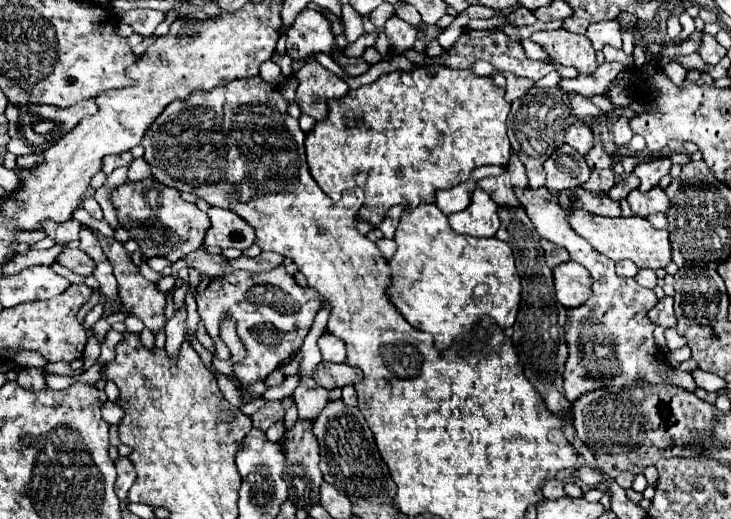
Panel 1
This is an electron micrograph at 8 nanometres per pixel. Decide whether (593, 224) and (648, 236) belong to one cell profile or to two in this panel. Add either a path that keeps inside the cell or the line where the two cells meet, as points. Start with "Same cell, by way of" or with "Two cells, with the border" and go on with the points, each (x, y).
Same cell, by way of (618, 241)

